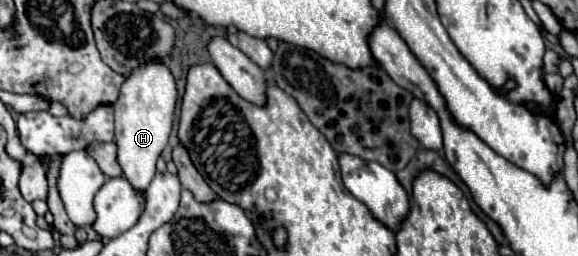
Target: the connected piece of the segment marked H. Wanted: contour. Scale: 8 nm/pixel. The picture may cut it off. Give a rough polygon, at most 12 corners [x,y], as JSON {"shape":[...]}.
{"shape":[[163,61],[133,69],[115,109],[117,159],[141,191],[167,145],[177,87]]}

